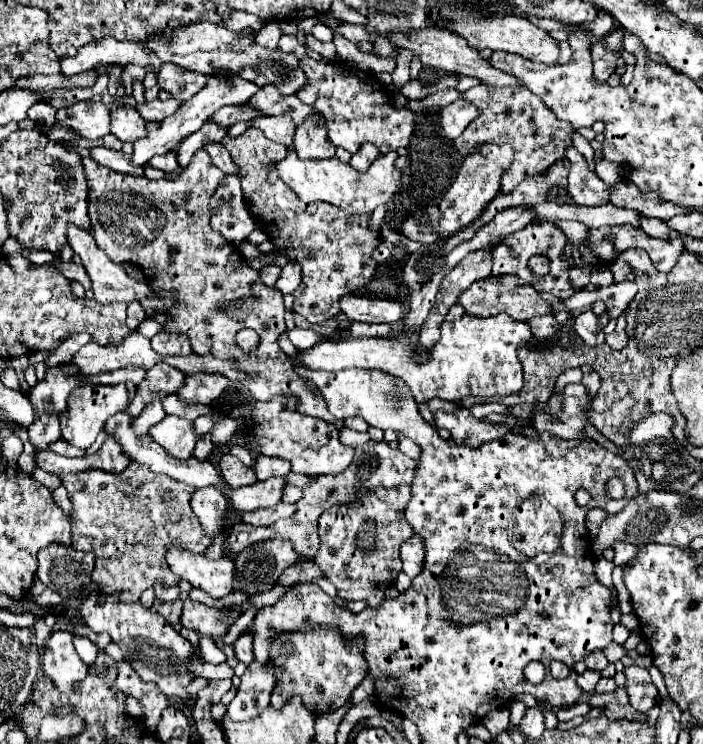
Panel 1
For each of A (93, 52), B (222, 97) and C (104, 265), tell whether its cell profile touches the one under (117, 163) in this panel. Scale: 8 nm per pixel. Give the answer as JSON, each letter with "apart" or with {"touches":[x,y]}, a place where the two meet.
{"A":"apart","B":{"touches":[136,164]},"C":"apart"}

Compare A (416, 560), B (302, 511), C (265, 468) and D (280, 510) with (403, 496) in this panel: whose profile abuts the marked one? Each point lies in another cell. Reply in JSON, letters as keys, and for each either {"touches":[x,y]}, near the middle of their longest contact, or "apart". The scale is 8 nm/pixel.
{"A":{"touches":[400,548]},"B":{"touches":[349,505]},"C":"apart","D":"apart"}

